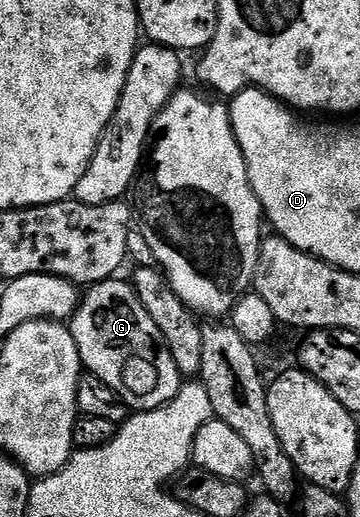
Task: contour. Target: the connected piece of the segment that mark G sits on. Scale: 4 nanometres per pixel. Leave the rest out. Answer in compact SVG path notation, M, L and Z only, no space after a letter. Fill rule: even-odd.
M115 277L93 284L87 291L68 323L83 368L112 388L135 412L155 411L173 401L184 386L184 376L176 369L156 321L148 317L148 309L134 292L133 282Z

